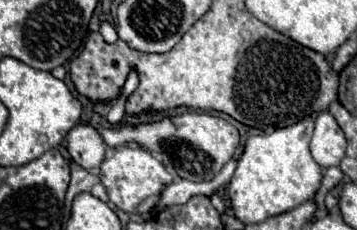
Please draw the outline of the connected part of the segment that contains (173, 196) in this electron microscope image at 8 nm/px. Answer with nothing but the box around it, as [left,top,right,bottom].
[153,158,235,212]

